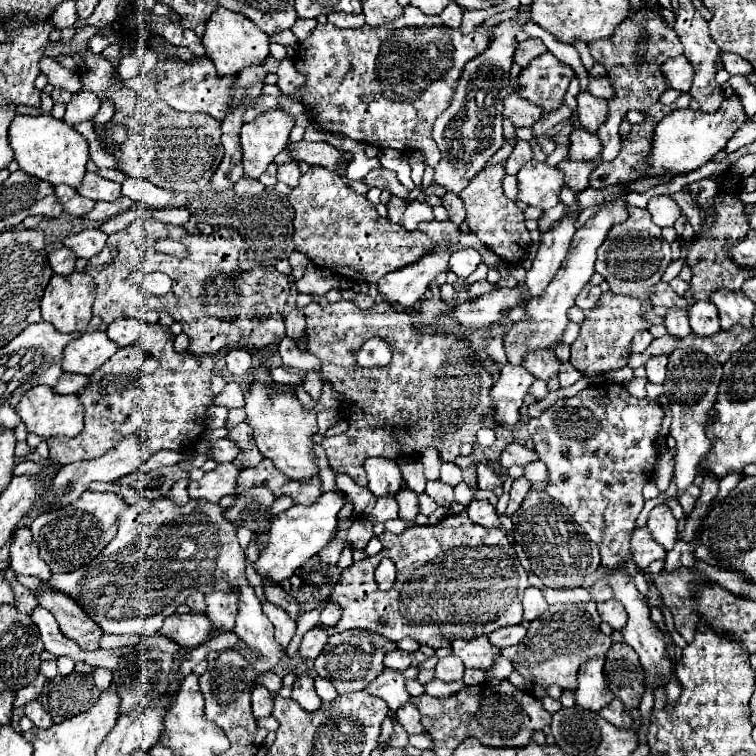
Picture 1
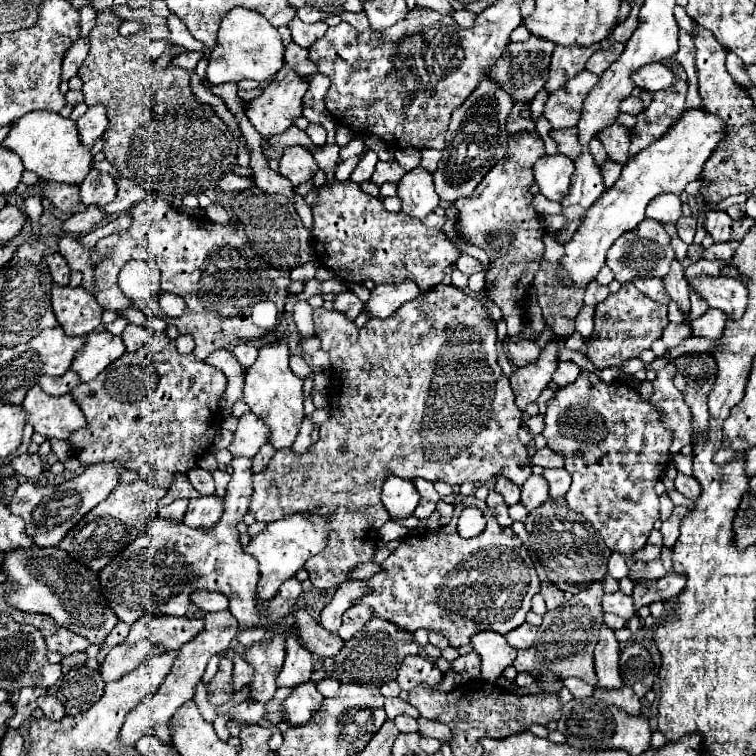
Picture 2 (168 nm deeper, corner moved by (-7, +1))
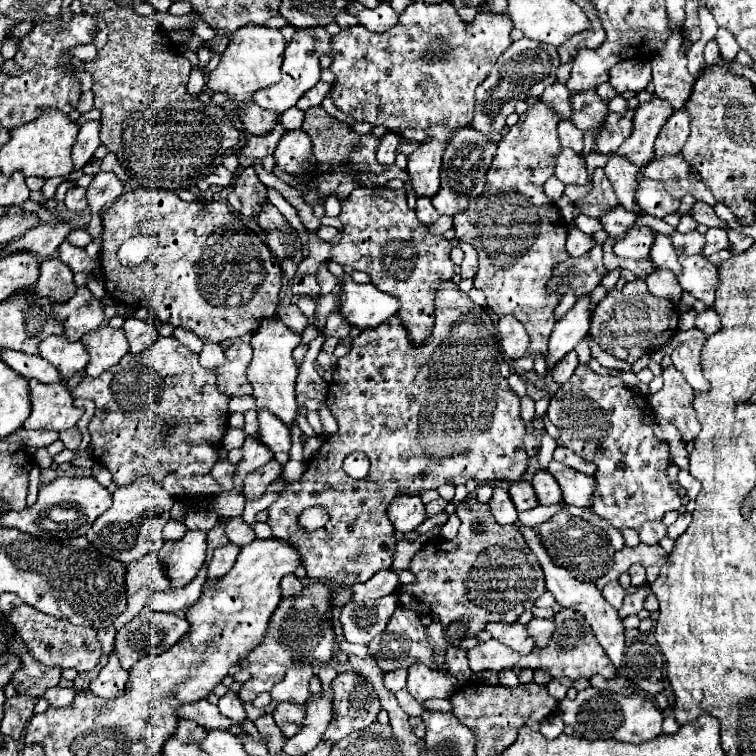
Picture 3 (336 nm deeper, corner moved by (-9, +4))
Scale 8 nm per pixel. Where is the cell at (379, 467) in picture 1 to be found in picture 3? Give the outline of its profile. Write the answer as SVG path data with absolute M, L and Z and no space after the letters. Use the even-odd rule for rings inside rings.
M410 494L396 496L388 506L388 516L394 530L398 532L410 532L426 520L426 512L420 496L410 496Z

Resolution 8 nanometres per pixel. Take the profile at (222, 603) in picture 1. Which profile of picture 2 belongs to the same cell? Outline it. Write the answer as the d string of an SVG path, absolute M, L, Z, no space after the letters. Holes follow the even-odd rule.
M226 609L226 611L218 611L218 613L206 613L204 617L204 629L202 633L198 633L190 643L186 643L182 649L180 649L180 655L176 657L174 665L172 665L172 671L170 675L166 677L166 681L158 687L158 691L150 697L146 697L136 709L132 709L126 717L126 723L120 731L120 739L124 745L134 745L140 737L148 735L150 729L156 725L156 723L164 723L164 721L170 721L172 715L186 703L194 697L194 691L196 691L196 685L200 683L202 679L202 673L206 669L206 663L212 655L218 655L222 651L228 649L230 641L238 635L238 621L232 617L232 613Z

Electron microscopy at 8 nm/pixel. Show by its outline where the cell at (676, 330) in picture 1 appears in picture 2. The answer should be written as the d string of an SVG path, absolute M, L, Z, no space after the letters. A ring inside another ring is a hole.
M674 259L672 267L670 267L670 273L662 279L664 281L664 287L668 291L668 295L672 297L672 301L676 301L682 309L684 309L684 315L688 317L688 311L690 311L690 285L684 277L684 267L678 259Z

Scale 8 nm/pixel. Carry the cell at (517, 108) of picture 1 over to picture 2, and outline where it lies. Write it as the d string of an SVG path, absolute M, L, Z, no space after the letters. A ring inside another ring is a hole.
M584 69L580 75L570 79L562 89L554 91L544 107L544 117L550 121L554 129L566 129L566 127L576 127L580 113L582 113L582 103L588 95L588 91L598 83L598 75L590 73Z

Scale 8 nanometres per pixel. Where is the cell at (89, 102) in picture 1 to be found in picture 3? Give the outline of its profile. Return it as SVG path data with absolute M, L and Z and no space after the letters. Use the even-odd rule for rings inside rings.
M90 120L86 124L80 126L76 144L72 148L72 160L74 160L74 168L82 168L94 154L94 150L100 146L100 120Z

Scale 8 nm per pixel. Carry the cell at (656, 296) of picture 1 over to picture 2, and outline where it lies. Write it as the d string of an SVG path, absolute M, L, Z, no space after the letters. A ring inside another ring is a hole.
M634 277L632 283L642 291L646 293L650 299L658 301L658 303L670 303L670 297L666 295L664 287L662 287L662 279L660 277L650 277L650 279L642 279L642 277Z

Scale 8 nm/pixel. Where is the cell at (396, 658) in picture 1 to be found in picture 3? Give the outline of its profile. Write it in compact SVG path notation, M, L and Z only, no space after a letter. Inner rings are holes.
M416 662L408 668L408 692L424 702L428 698L448 698L458 688L458 680L454 674L444 670L432 670L422 662Z

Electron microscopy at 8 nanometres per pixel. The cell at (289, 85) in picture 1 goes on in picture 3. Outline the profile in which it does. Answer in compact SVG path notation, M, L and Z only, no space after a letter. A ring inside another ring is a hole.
M320 80L320 84L316 84L314 88L310 88L310 90L300 98L300 104L296 104L296 106L298 106L300 110L308 110L308 108L312 108L312 106L320 106L322 100L330 94L330 90L332 90L332 84Z

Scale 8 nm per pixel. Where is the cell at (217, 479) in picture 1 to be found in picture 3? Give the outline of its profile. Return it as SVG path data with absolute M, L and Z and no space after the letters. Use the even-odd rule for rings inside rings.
M186 530L180 540L166 540L158 556L168 566L168 578L172 580L172 588L186 586L202 568L206 558L206 530Z

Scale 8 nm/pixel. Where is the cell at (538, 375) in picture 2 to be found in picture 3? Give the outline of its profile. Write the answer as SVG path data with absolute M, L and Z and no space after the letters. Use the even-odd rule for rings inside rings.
M584 296L574 304L574 308L566 316L562 316L562 320L556 322L552 330L546 358L548 372L588 334L588 330L590 330L588 296Z

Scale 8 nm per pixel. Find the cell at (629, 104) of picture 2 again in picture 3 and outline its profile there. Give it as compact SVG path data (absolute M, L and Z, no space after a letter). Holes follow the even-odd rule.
M650 100L640 104L634 110L634 126L632 134L622 142L622 146L616 150L622 156L628 156L634 164L644 164L644 160L650 160L654 156L654 140L664 124L664 120L674 110L664 100Z

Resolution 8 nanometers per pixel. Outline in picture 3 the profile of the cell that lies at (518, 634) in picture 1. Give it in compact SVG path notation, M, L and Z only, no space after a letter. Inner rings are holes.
M532 618L526 624L526 630L532 636L534 644L542 648L542 646L546 646L550 642L550 636L554 632L554 622L552 620L542 620L542 618Z

